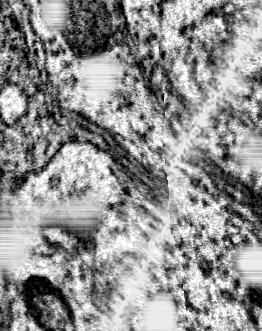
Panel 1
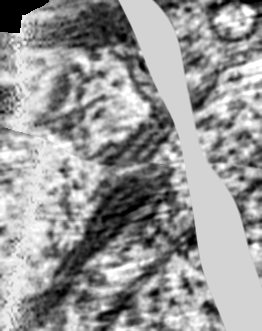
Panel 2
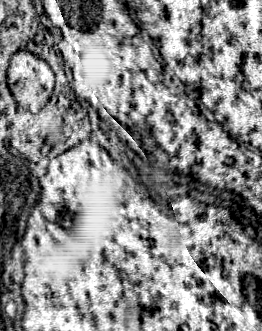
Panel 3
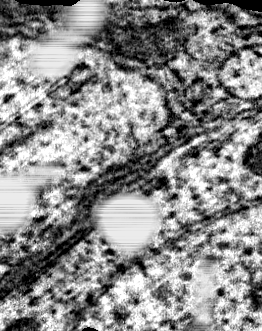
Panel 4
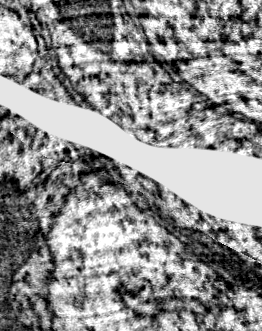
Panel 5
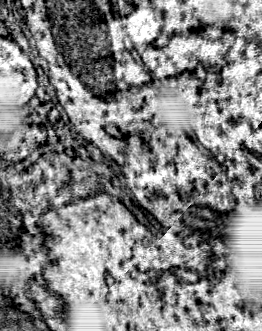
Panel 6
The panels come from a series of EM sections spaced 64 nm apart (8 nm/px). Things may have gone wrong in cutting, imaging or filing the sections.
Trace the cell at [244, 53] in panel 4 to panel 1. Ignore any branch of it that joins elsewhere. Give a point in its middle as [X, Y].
[11, 102]

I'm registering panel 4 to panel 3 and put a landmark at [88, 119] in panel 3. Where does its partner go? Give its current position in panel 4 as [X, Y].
[197, 126]

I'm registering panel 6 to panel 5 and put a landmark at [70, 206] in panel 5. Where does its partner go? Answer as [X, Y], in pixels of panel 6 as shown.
[53, 199]

